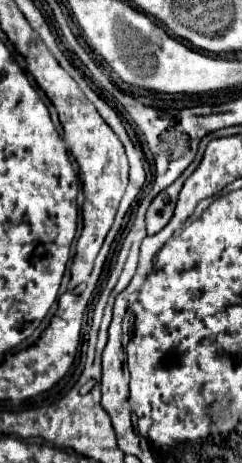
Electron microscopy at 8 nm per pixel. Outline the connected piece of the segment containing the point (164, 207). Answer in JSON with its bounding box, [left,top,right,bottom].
[147,161,197,235]

